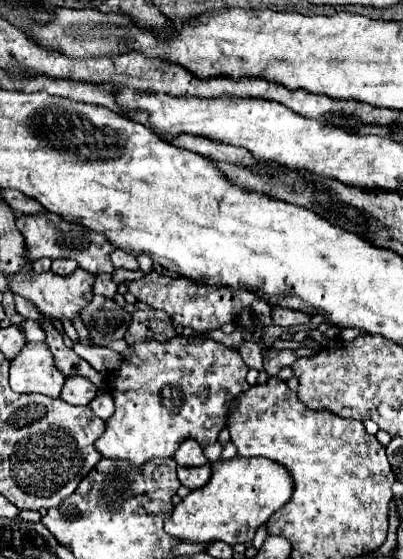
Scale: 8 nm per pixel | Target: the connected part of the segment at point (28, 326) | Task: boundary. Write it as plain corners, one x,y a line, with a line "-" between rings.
22,321
18,325
18,329
22,329
26,341
42,341
44,339
44,333
36,321

